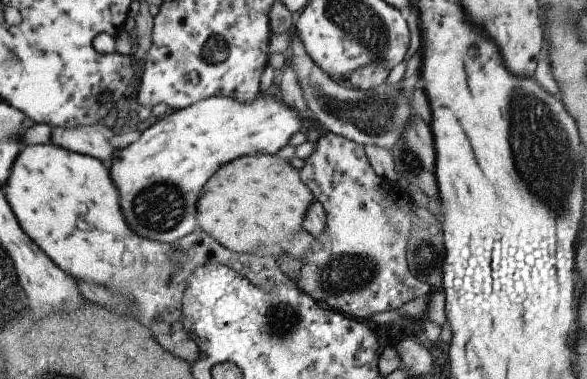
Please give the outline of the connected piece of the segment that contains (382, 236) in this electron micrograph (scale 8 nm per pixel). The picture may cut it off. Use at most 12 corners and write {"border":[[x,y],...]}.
{"border":[[325,132],[298,171],[324,221],[324,306],[349,317],[431,291],[364,147]]}

